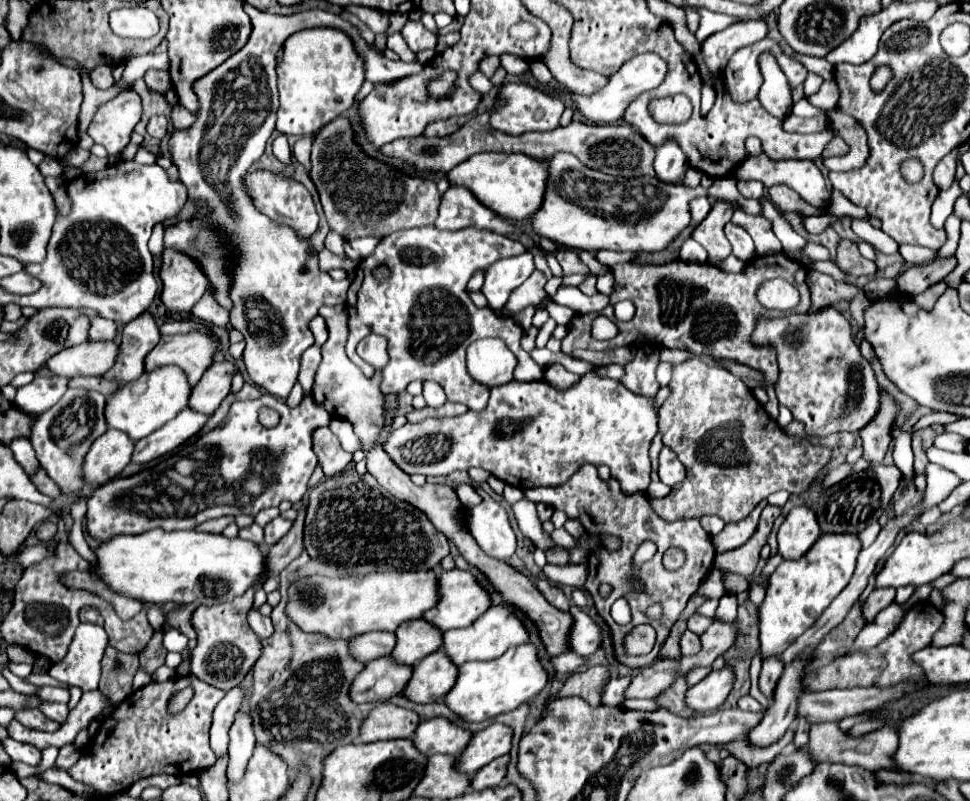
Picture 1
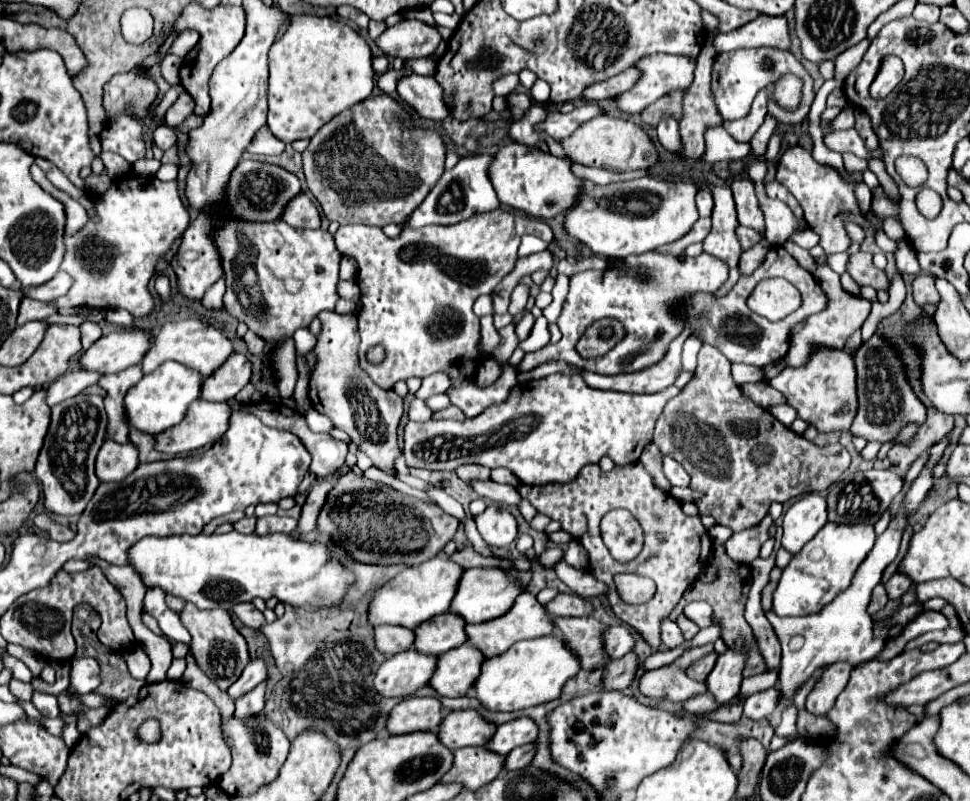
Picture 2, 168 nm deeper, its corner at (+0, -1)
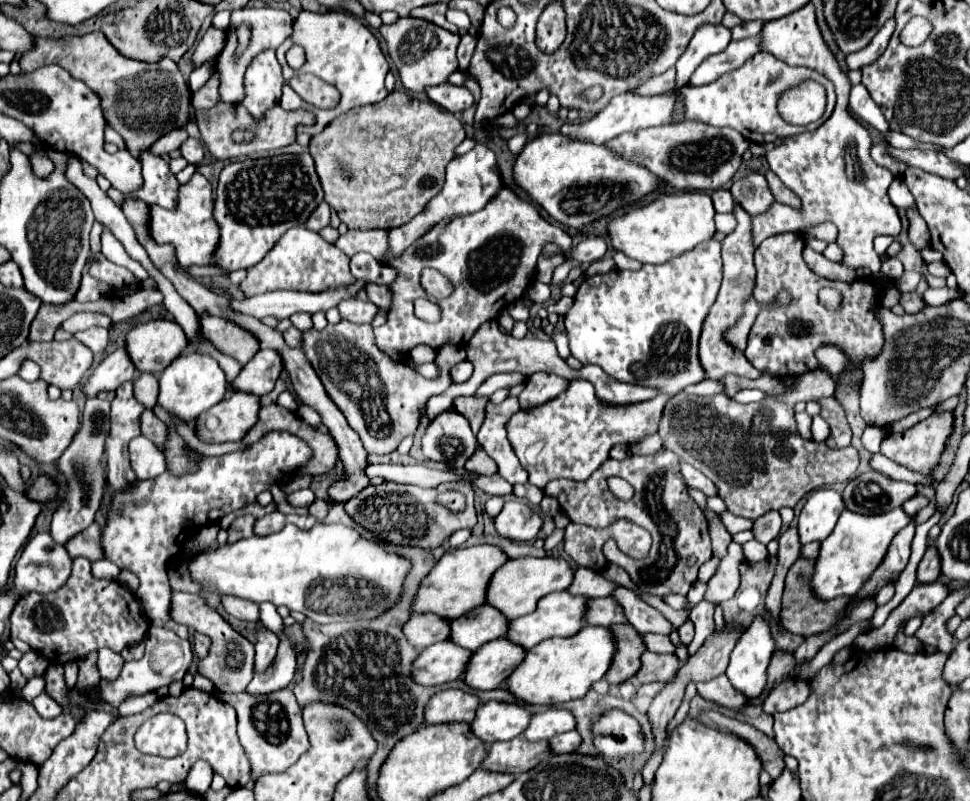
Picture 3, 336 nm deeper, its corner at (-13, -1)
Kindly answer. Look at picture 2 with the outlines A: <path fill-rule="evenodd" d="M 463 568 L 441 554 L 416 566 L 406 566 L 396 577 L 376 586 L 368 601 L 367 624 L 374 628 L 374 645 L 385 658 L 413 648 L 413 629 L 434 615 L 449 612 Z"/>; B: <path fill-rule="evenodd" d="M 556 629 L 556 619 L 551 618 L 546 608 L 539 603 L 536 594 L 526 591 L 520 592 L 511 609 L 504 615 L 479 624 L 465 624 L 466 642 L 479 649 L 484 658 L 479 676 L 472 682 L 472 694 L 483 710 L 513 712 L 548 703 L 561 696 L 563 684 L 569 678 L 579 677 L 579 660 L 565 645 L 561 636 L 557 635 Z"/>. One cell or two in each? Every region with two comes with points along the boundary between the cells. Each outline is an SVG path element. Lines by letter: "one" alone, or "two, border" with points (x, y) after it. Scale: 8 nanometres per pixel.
A: two, border (374, 628), (382, 624), (389, 624), (412, 629)
B: two, border (555, 633), (519, 640), (502, 652), (484, 659)

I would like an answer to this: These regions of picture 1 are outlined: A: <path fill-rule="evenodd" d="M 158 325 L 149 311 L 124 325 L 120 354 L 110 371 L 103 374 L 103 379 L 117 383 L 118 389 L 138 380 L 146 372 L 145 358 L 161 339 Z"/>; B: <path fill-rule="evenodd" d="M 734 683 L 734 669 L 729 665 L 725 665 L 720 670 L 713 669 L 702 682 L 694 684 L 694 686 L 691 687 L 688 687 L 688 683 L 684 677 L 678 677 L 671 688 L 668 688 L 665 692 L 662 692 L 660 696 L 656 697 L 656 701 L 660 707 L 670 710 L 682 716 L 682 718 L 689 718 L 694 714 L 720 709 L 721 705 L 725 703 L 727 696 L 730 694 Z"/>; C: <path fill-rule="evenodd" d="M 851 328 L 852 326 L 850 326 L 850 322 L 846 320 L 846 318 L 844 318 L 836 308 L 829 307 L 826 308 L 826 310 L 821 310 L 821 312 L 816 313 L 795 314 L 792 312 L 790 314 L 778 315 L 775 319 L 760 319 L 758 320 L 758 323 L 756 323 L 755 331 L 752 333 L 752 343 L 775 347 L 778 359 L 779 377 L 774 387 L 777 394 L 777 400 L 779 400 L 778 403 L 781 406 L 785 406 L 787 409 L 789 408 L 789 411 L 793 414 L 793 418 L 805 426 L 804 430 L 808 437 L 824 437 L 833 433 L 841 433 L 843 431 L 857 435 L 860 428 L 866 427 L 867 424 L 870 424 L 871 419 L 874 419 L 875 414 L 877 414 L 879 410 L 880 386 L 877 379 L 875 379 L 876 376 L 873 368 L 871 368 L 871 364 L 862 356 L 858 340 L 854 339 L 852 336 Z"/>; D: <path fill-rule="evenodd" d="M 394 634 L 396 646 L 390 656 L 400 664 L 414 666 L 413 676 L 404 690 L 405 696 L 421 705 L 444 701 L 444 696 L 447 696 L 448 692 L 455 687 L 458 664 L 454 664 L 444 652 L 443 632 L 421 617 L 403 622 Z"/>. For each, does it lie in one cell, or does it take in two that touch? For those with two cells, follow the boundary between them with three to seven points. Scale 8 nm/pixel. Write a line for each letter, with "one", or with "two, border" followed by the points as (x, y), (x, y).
A: one
B: two, border (689, 687), (685, 693), (685, 703), (695, 713)
C: one
D: two, border (442, 647), (426, 655), (413, 665)

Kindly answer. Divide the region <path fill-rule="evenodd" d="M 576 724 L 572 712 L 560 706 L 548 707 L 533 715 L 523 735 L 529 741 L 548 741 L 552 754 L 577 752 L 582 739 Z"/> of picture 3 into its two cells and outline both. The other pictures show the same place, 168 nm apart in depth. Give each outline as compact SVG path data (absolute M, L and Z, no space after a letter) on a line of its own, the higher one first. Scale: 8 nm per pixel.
M548 707L533 715L530 724L523 734L529 741L548 741L559 735L576 729L576 719L572 712L567 709L558 707Z
M578 730L568 731L567 733L560 733L552 739L548 740L549 745L551 745L552 754L564 754L577 752L582 739Z

